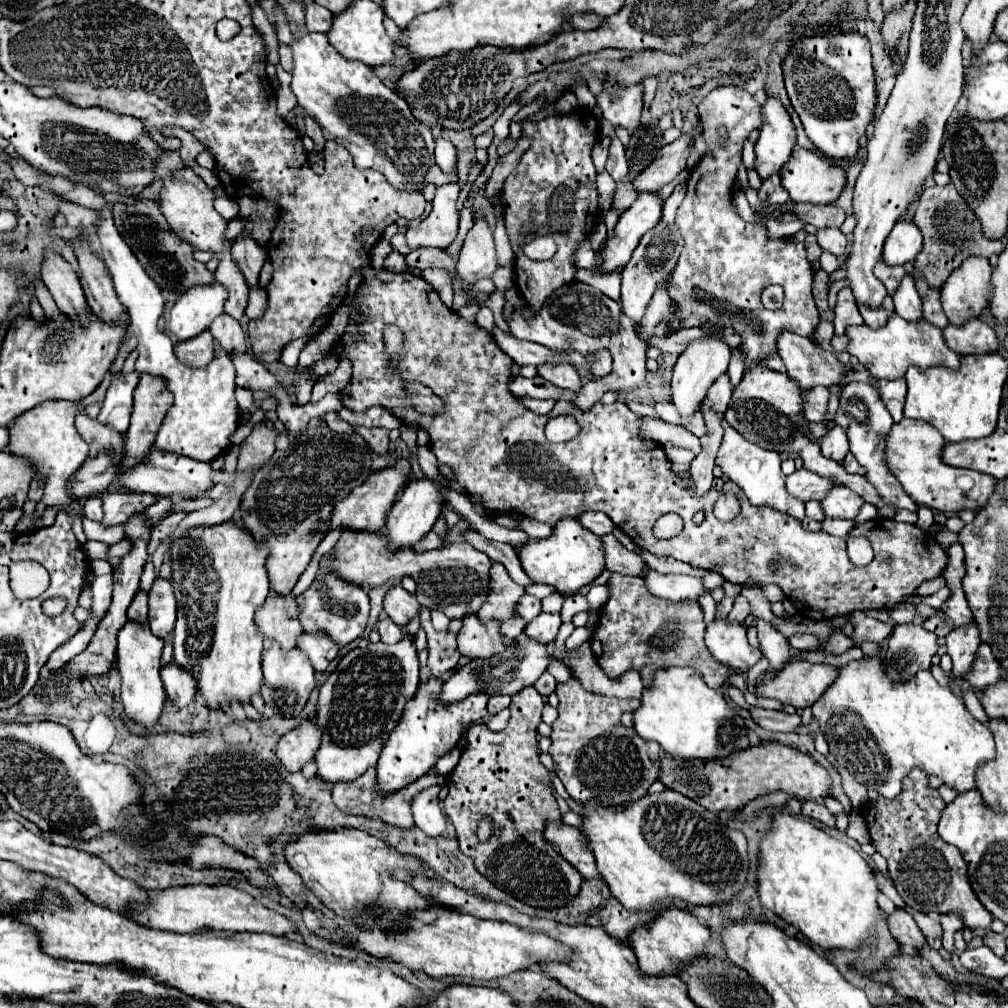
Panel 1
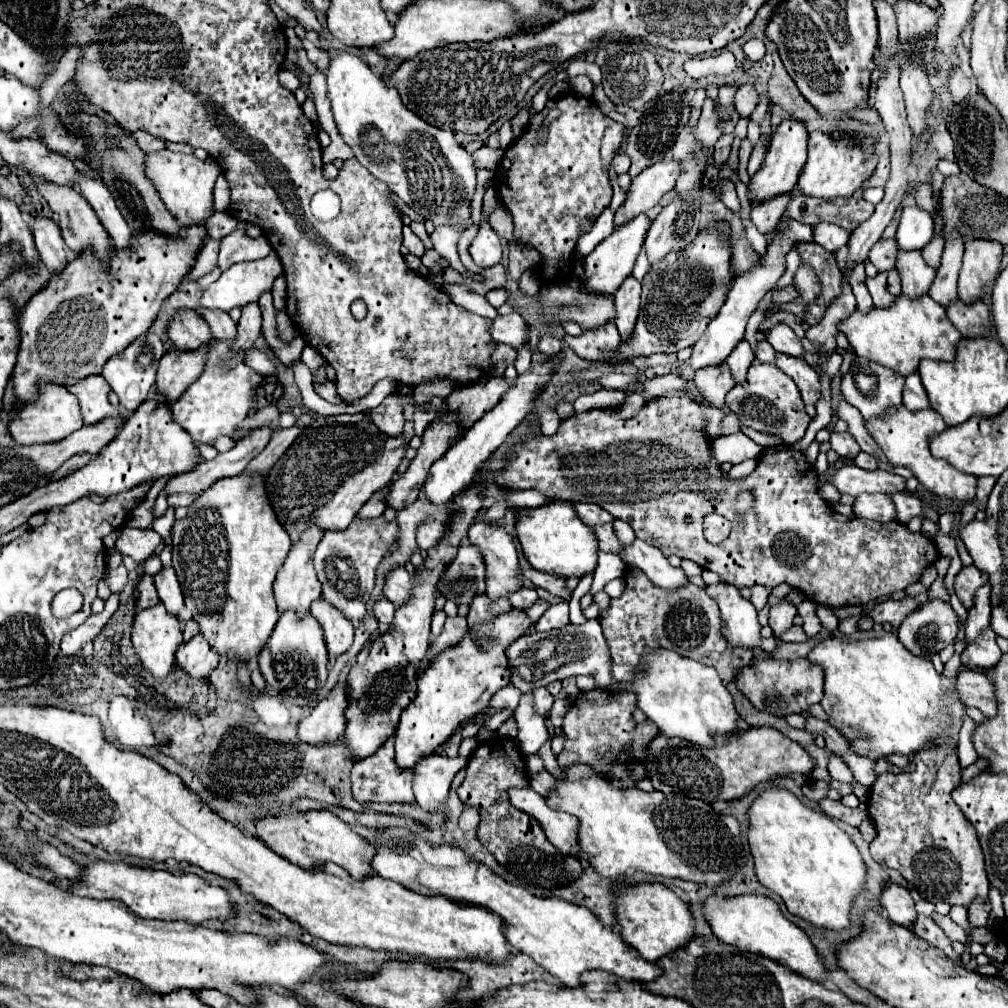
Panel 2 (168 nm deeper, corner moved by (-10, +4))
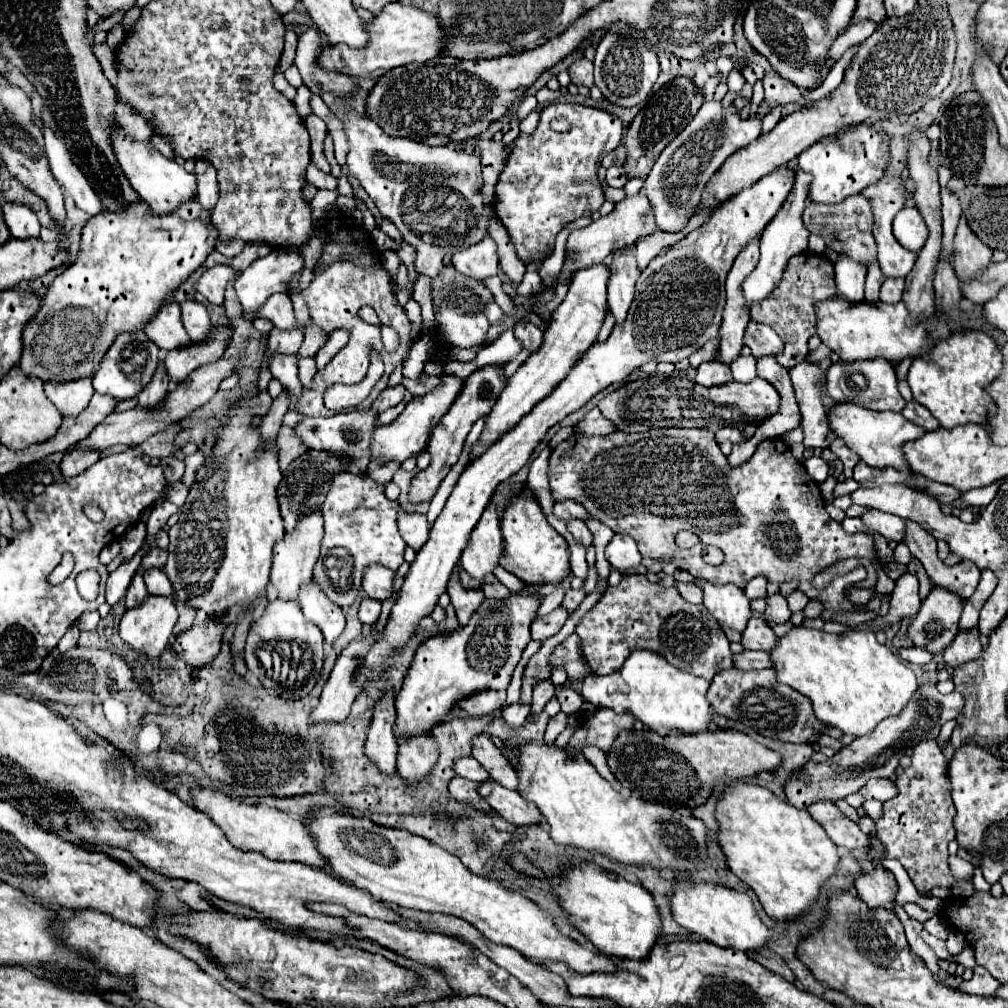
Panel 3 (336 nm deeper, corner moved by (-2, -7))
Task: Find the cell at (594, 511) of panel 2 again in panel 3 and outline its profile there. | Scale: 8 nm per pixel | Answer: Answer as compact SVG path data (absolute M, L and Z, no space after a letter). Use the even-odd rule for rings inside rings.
M557 501L555 507L553 507L553 515L557 515L559 519L567 521L567 519L585 519L587 517L587 511L583 509L583 505L575 503L575 501Z

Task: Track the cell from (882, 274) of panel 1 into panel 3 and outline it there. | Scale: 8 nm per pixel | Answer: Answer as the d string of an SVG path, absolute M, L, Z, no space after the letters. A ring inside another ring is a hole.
M853 195L847 197L841 203L835 205L823 205L823 203L813 203L809 201L809 205L805 207L803 213L803 223L811 233L817 233L825 239L827 247L835 249L837 253L845 253L847 257L867 263L871 259L877 257L877 247L875 247L875 239L873 239L873 213L871 213L871 205L863 195Z

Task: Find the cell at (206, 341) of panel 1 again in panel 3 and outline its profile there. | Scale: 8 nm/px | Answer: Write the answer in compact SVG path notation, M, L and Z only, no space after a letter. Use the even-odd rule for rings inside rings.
M169 299L163 305L163 309L159 309L159 315L155 315L155 319L151 319L151 323L143 327L143 331L159 349L165 349L165 351L185 347L191 343L181 323L181 309L173 299Z

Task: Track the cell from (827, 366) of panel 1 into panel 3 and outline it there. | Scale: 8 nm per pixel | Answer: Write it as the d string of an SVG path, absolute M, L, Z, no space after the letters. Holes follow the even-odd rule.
M749 321L745 329L743 343L751 349L753 357L763 357L763 355L777 355L783 351L783 341L781 337L767 325Z

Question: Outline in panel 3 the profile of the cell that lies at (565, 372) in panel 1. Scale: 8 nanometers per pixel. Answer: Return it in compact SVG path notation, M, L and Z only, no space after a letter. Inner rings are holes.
M523 319L523 321L519 321L517 325L515 325L515 337L519 339L519 343L529 351L529 353L535 353L539 347L541 347L541 343L543 343L543 331L535 325L535 323L531 323L531 321L527 321L527 319Z

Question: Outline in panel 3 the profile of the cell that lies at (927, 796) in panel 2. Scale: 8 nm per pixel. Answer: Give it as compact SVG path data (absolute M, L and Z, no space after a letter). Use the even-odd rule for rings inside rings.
M923 741L913 747L913 763L897 777L899 795L885 801L885 815L875 823L877 837L883 841L885 857L897 859L907 869L915 887L931 893L931 887L953 887L953 875L947 865L947 845L955 839L955 807L951 803L951 785L945 775L945 757L935 741Z

